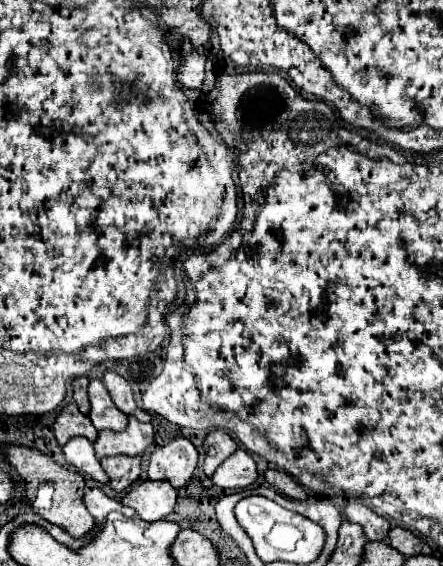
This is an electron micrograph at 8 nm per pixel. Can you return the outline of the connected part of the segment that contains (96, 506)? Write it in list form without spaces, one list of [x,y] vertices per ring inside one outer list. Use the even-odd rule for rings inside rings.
[[[100,488],[88,490],[88,492],[84,494],[84,504],[88,506],[88,512],[94,514],[94,518],[96,518],[96,528],[98,528],[98,530],[102,528],[102,524],[106,522],[106,516],[108,516],[112,510],[118,510],[118,512],[122,512],[122,514],[126,514],[126,516],[136,516],[136,512],[134,512],[132,508],[128,508],[128,506],[124,506],[122,502],[106,496]]]

